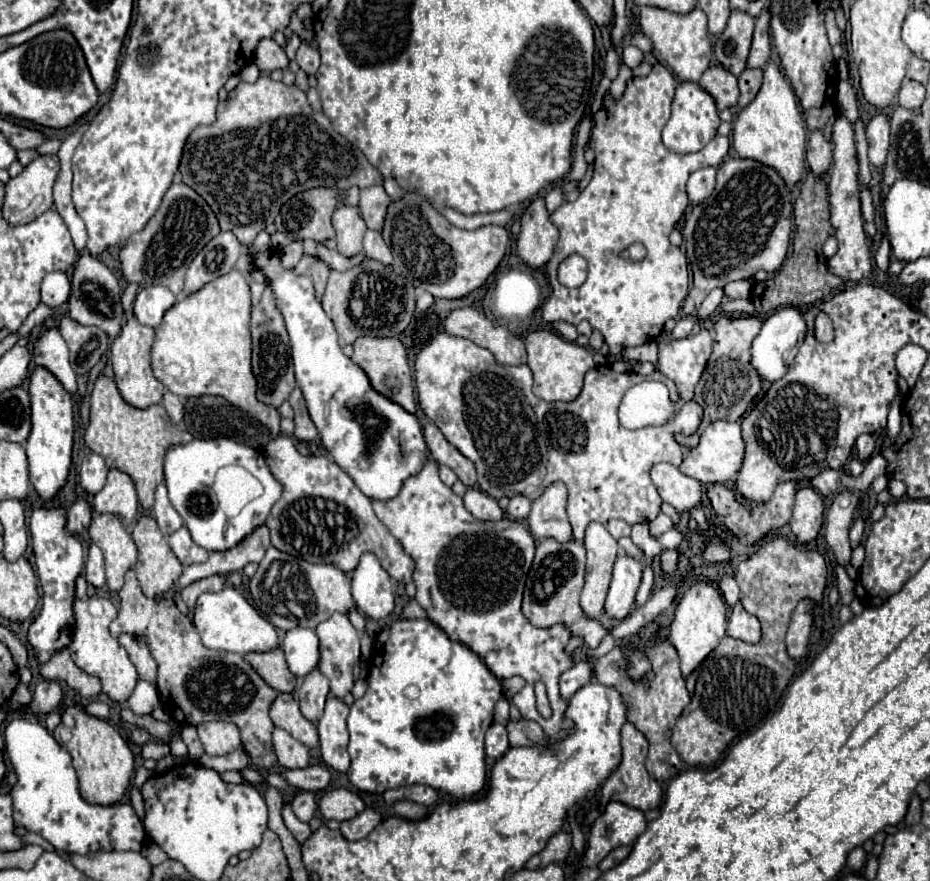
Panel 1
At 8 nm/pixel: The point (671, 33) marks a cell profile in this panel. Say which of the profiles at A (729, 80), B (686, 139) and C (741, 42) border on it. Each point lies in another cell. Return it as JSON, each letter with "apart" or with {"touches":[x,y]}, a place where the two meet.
{"A":{"touches":[704,71]},"B":{"touches":[687,79]},"C":{"touches":[713,50]}}

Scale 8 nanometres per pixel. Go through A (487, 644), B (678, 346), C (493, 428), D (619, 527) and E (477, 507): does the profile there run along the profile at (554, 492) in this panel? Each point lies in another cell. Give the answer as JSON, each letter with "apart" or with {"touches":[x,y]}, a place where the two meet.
{"A":{"touches":[530,531]},"B":"apart","C":{"touches":[566,502]},"D":"apart","E":"apart"}

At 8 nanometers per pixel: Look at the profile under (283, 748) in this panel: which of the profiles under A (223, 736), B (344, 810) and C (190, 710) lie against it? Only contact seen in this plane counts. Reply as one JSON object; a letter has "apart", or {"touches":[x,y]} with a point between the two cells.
{"A":"apart","B":"apart","C":{"touches":[272,745]}}

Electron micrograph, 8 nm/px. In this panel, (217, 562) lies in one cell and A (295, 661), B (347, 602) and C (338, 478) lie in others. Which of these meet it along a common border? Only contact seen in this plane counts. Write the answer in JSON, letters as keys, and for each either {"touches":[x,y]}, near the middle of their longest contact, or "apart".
{"A":"apart","B":{"touches":[265,553]},"C":{"touches":[269,533]}}

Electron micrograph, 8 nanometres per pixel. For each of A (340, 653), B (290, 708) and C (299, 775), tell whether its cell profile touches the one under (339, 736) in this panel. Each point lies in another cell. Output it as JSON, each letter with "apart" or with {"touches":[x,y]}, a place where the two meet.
{"A":{"touches":[336,696]},"B":{"touches":[317,736]},"C":{"touches":[328,767]}}

